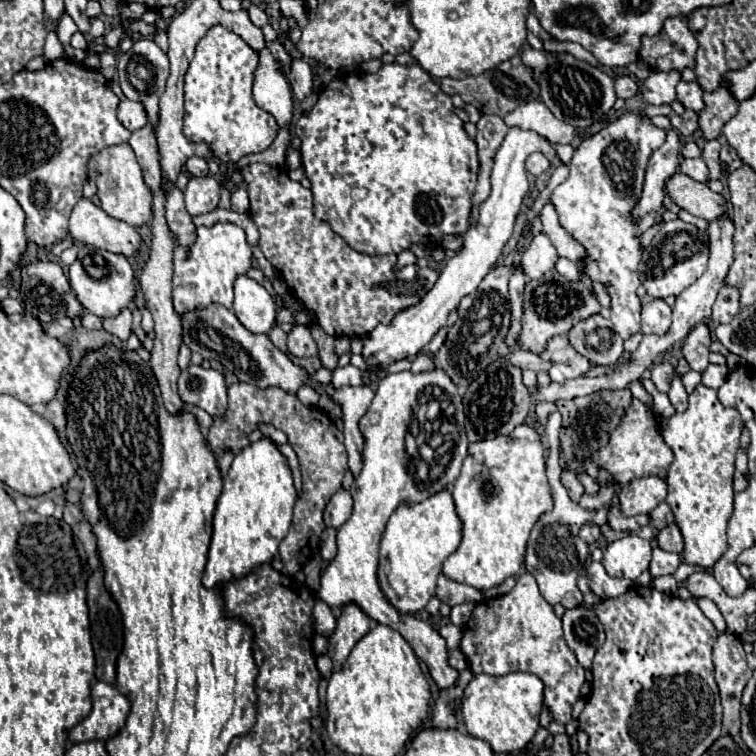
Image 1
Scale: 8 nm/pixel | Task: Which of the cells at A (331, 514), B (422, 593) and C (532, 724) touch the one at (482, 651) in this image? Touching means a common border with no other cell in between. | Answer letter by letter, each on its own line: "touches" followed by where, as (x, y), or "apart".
A: apart
B: apart
C: touches (516, 671)

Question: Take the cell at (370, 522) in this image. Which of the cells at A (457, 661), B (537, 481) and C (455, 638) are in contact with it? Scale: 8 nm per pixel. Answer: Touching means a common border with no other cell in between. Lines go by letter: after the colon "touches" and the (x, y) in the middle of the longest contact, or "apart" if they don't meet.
A: touches (450, 664)
B: touches (455, 480)
C: touches (443, 638)

